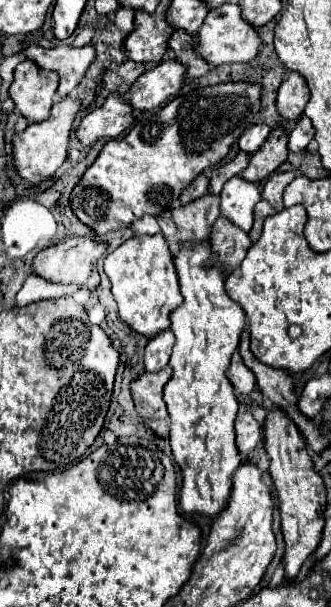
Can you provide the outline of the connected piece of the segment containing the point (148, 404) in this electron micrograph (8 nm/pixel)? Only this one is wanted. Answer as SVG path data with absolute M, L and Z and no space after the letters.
M167 365L157 373L143 373L131 383L131 393L135 401L135 411L145 419L169 419L165 401L163 401L163 387L171 379L173 369Z

